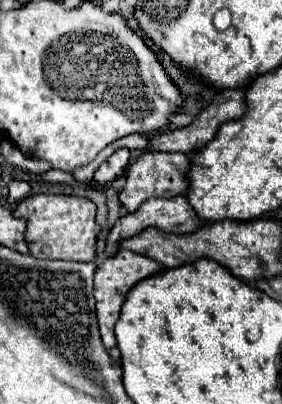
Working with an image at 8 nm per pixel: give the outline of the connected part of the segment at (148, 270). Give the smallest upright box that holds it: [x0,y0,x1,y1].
[95,250,165,350]

